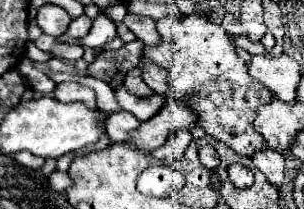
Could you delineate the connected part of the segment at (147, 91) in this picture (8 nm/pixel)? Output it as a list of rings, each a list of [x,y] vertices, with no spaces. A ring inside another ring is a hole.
[[[138,65],[138,67],[134,67],[132,71],[128,71],[128,75],[124,77],[124,85],[126,85],[126,89],[128,89],[130,93],[140,95],[140,97],[150,97],[150,95],[154,93],[154,91],[144,83],[140,65]]]

